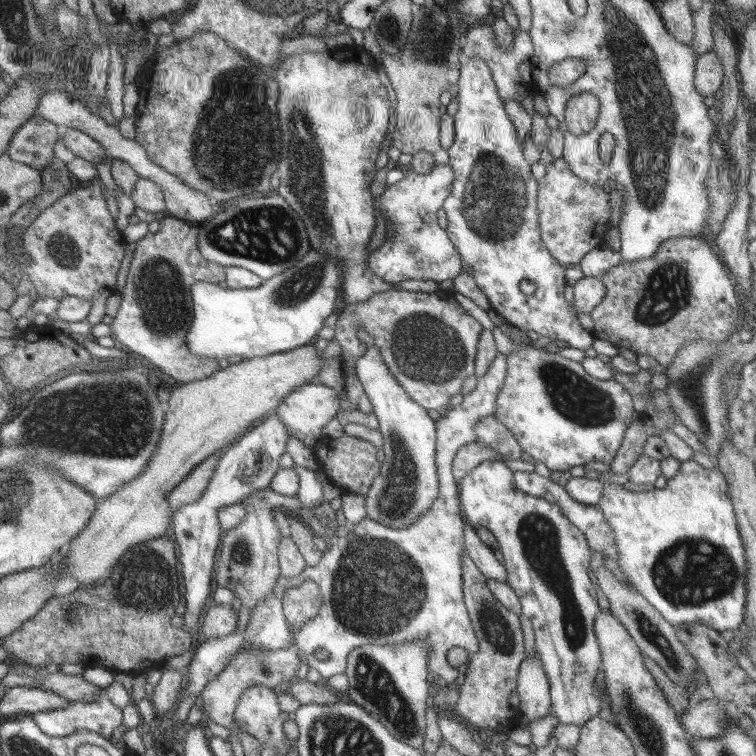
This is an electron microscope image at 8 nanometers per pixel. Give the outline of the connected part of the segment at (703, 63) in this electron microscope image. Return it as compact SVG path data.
M705 52L695 62L695 88L699 94L713 96L721 90L721 78L723 78L723 64L719 64L717 56L713 52Z

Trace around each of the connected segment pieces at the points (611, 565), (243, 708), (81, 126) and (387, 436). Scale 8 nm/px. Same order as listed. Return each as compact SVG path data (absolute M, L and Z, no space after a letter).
M513 472L513 484L521 490L521 492L525 492L525 494L529 494L529 496L533 496L533 498L543 498L543 494L545 492L549 492L551 494L551 498L553 498L553 502L561 508L561 514L573 524L573 526L577 526L579 530L581 530L581 534L585 536L585 542L587 542L587 546L591 548L591 552L599 552L605 560L605 568L609 568L609 572L617 578L617 580L621 580L621 582L625 582L629 588L633 588L631 584L629 584L629 580L627 580L627 576L625 576L625 572L621 570L621 566L619 566L619 552L617 552L617 546L615 546L615 542L613 542L613 536L611 536L611 526L607 524L607 520L603 518L603 514L601 514L601 510L597 508L597 506L585 506L585 504L579 504L579 502L575 502L569 494L567 494L567 490L565 488L561 488L561 486L557 486L555 482L551 482L551 478L543 478L543 476L539 476L539 474L535 474L535 472Z
M251 686L241 694L241 700L235 708L233 720L247 736L253 736L259 744L287 746L289 740L281 732L277 698L267 686Z
M55 88L55 90L49 90L45 94L39 94L39 108L35 110L35 114L41 116L41 118L45 118L45 120L49 120L49 122L53 122L53 124L57 124L61 130L65 130L65 128L77 128L77 130L89 134L91 138L95 138L107 150L107 158L111 156L111 160L123 160L123 162L127 162L137 172L139 180L151 180L151 182L159 184L161 190L163 190L163 194L165 194L165 202L167 204L165 204L163 214L167 214L167 216L175 216L175 218L179 218L183 222L197 224L201 220L207 220L215 210L219 210L219 206L223 206L223 204L215 202L213 198L207 198L205 194L197 192L189 184L183 184L183 180L179 180L177 176L169 174L167 170L163 170L161 166L157 166L155 162L151 162L149 156L147 156L147 152L145 152L145 148L139 142L123 138L121 132L117 130L117 126L107 126L103 118L99 118L97 114L91 114L89 108L87 108L87 104L85 104L85 100L81 96L75 96L71 92L71 88L63 88L63 90Z
M357 330L357 340L361 344L365 344L365 352L361 358L355 360L355 376L361 382L363 392L367 394L367 400L371 404L371 412L377 416L379 420L379 430L377 434L383 436L383 460L385 464L381 466L379 476L375 478L369 494L365 496L367 500L367 518L371 518L373 522L381 522L383 526L389 526L393 530L403 530L407 526L411 526L417 518L423 516L423 512L427 512L433 504L435 498L439 498L439 482L437 482L437 466L435 466L435 420L431 420L427 416L427 410L421 408L419 404L415 404L415 400L411 400L411 396L407 396L407 392L399 386L397 378L391 374L389 366L383 362L383 356L379 354L379 348L373 344L371 336L365 330Z

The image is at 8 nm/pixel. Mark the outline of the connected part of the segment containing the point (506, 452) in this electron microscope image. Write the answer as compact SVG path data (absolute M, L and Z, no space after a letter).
M495 416L479 418L479 422L475 424L475 434L477 434L479 444L485 444L497 450L507 460L519 460L519 454L523 448L515 440L513 432L503 422L499 422Z

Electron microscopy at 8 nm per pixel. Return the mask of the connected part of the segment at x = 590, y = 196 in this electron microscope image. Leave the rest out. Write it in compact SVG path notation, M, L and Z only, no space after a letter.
M553 158L553 162L547 164L545 176L539 178L537 184L537 212L545 250L565 268L577 266L587 252L607 240L607 232L611 230L609 194L605 194L599 186L589 186L577 178L563 158Z

